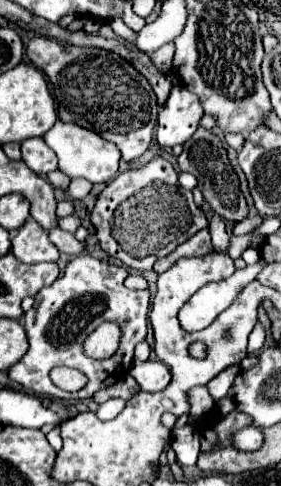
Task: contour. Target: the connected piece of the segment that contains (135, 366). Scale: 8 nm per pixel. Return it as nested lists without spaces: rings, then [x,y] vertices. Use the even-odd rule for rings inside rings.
[[[133,360],[130,375],[138,381],[142,391],[162,391],[170,383],[170,371],[160,361],[138,361]]]

